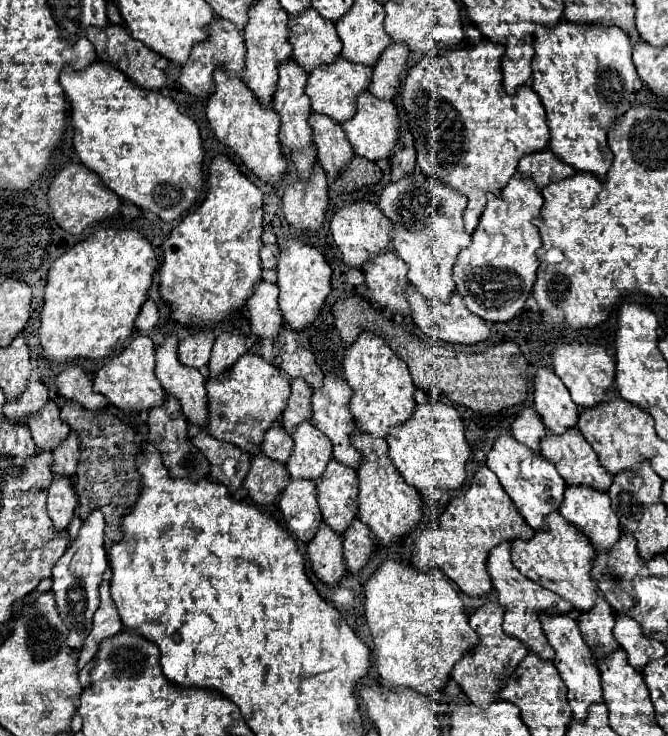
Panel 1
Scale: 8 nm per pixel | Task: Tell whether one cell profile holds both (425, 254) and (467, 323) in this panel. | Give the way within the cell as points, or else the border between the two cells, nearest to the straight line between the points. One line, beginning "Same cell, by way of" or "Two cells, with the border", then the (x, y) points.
Two cells, with the border (409, 284), (412, 284), (414, 289), (419, 291), (427, 300), (436, 300), (442, 303), (449, 303), (450, 297), (453, 297), (455, 292)

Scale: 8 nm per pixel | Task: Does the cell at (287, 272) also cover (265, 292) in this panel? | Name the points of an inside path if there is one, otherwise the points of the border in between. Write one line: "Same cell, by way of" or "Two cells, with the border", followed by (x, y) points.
Two cells, with the border (277, 284), (277, 286), (279, 287), (278, 303), (285, 323)

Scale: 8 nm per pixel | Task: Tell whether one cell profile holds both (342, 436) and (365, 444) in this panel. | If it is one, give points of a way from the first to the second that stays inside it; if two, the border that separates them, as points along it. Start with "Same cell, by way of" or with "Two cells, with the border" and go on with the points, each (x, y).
Two cells, with the border (356, 427), (352, 441), (356, 449), (363, 453), (364, 456), (364, 460), (357, 470)

